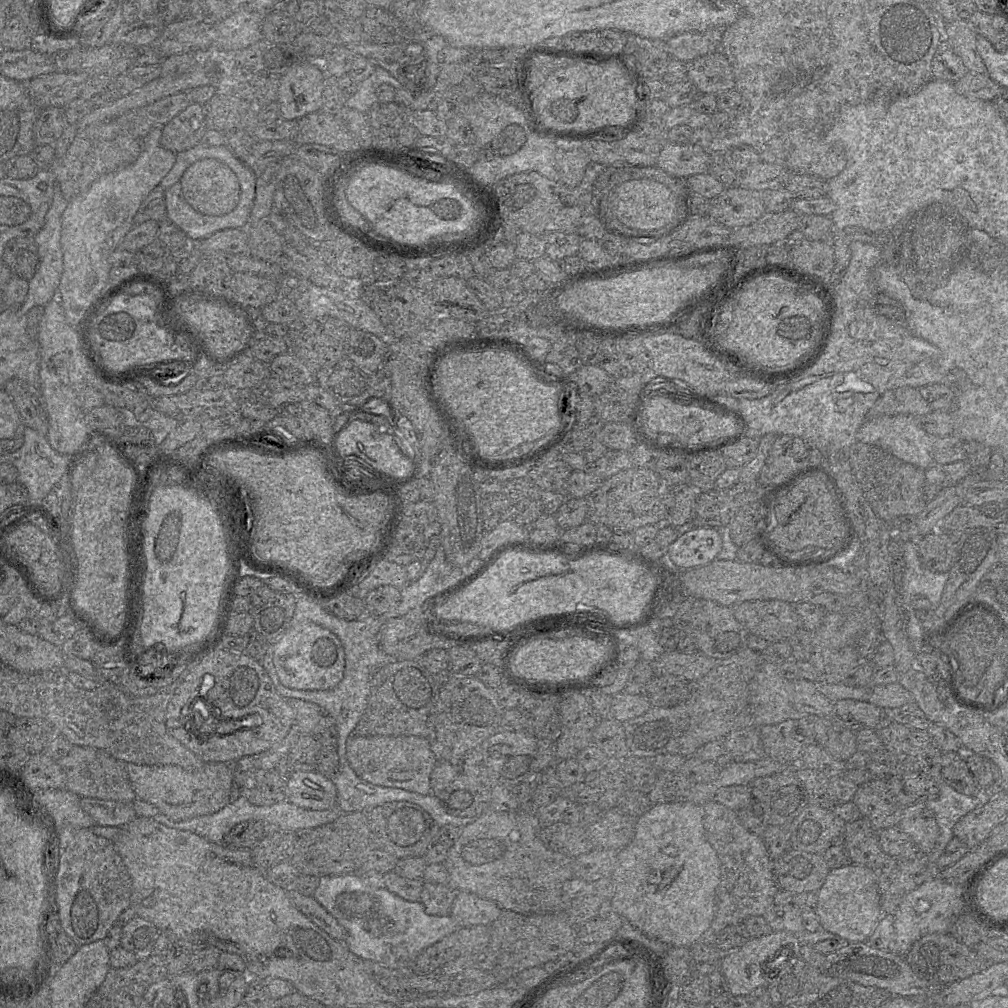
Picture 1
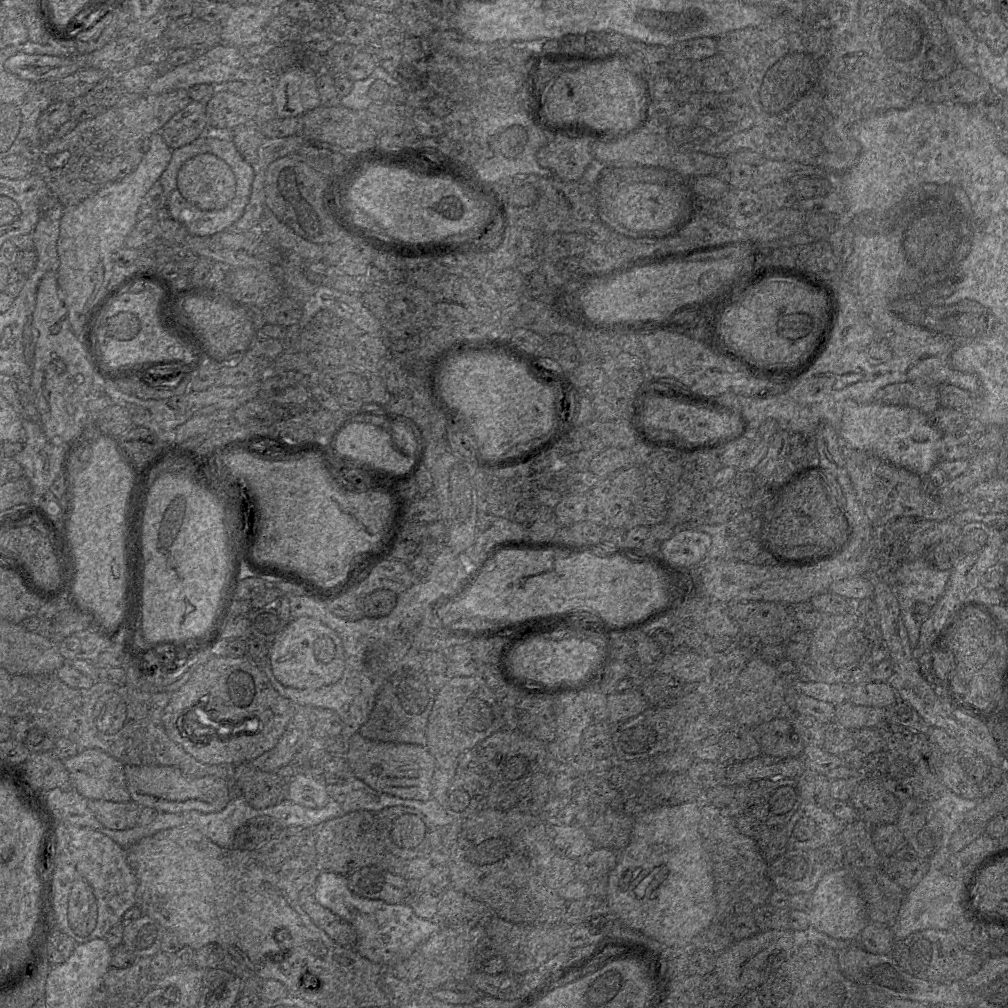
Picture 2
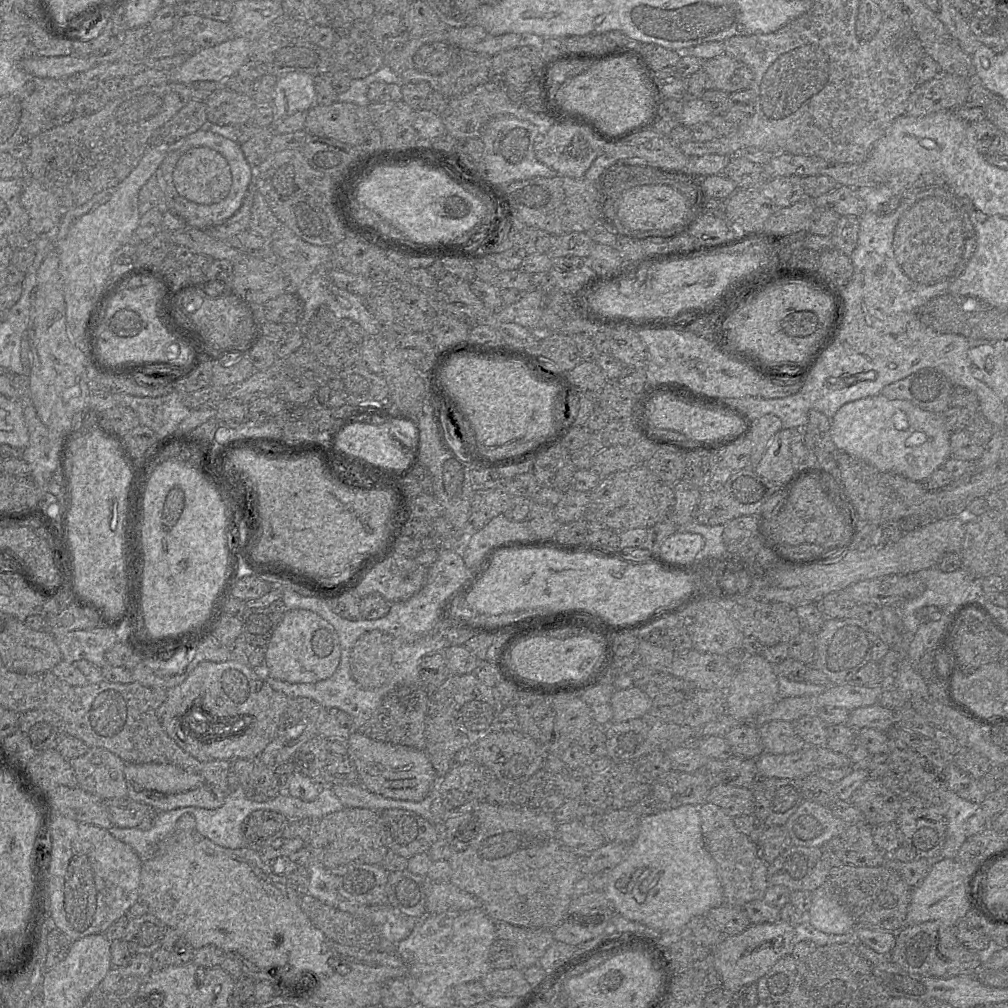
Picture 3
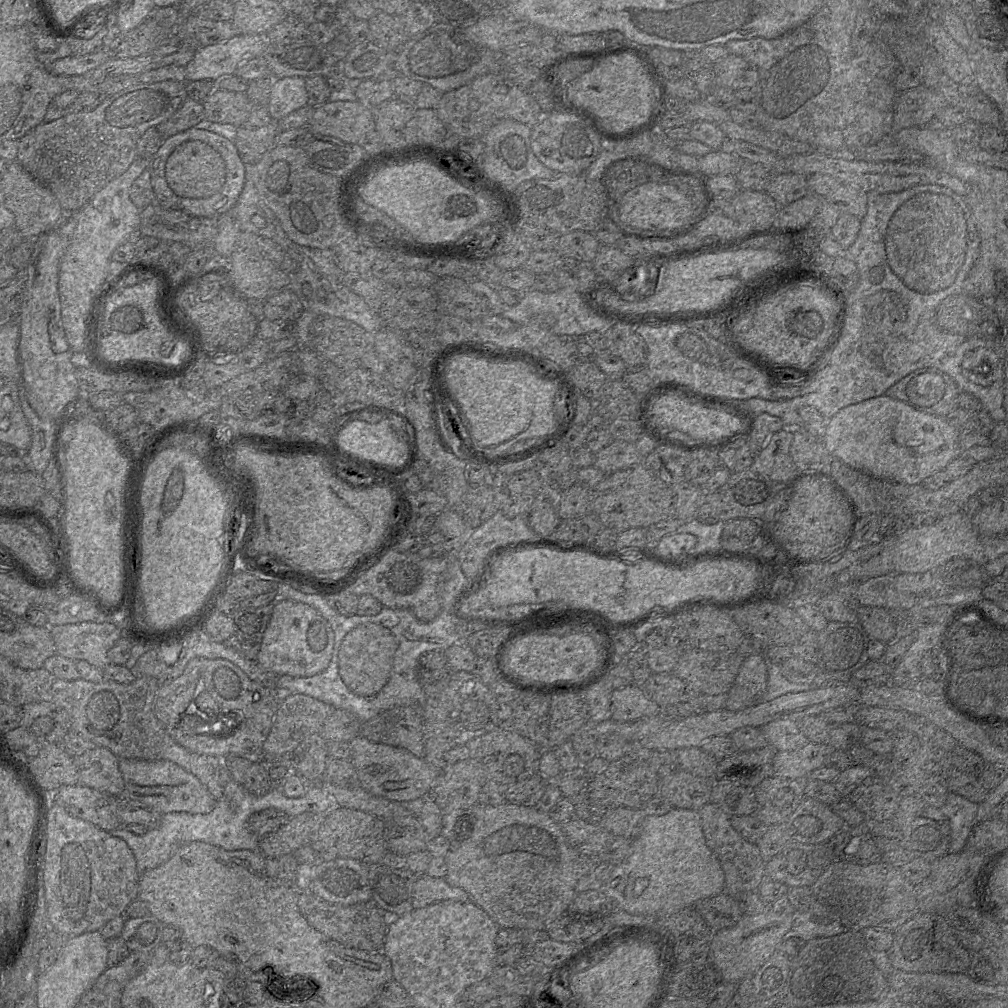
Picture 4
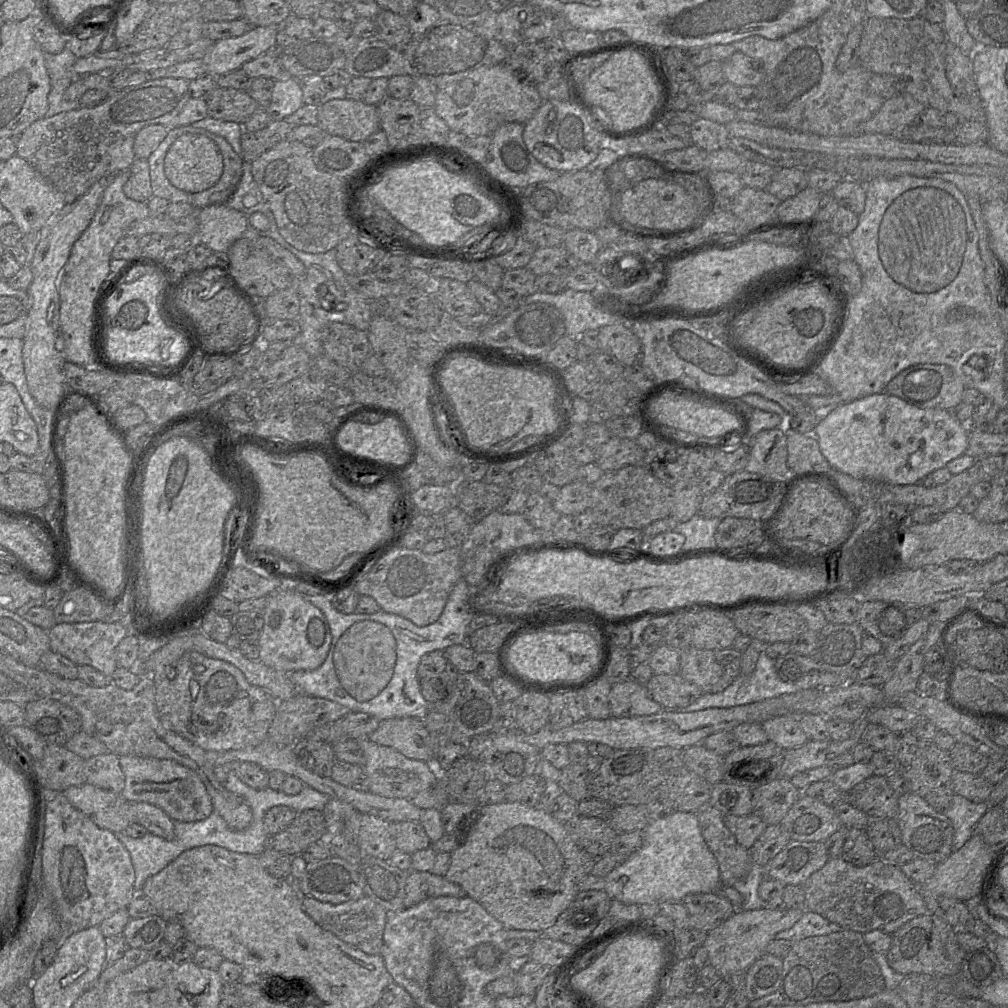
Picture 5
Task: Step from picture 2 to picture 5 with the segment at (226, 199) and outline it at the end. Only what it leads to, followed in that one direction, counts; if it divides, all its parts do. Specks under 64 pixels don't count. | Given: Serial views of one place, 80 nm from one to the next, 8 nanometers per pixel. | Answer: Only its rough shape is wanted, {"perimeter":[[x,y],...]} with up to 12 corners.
{"perimeter":[[185,133],[168,149],[164,172],[182,191],[217,183],[223,157],[207,136]]}

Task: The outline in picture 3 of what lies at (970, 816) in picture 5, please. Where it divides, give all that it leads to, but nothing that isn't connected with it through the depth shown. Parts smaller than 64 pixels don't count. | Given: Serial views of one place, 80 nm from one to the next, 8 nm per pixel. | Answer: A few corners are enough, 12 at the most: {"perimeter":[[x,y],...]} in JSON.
{"perimeter":[[948,790],[948,819],[940,857],[955,858],[966,841],[966,821],[980,804]]}

